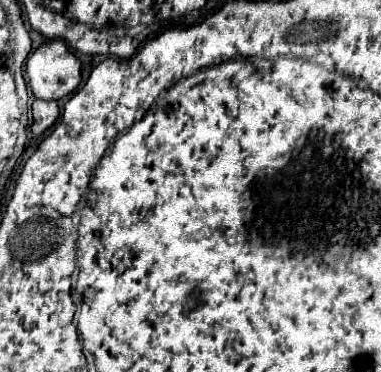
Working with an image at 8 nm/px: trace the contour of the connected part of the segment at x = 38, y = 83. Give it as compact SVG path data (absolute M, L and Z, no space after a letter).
M61 39L45 41L25 63L29 87L37 99L57 101L81 83L81 63Z

